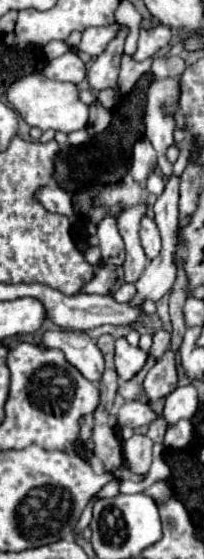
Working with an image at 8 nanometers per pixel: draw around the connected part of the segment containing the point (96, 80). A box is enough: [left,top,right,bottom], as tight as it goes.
[87,28,129,92]

